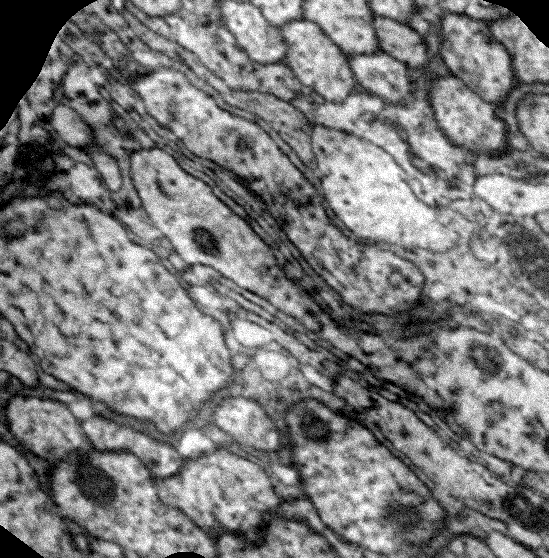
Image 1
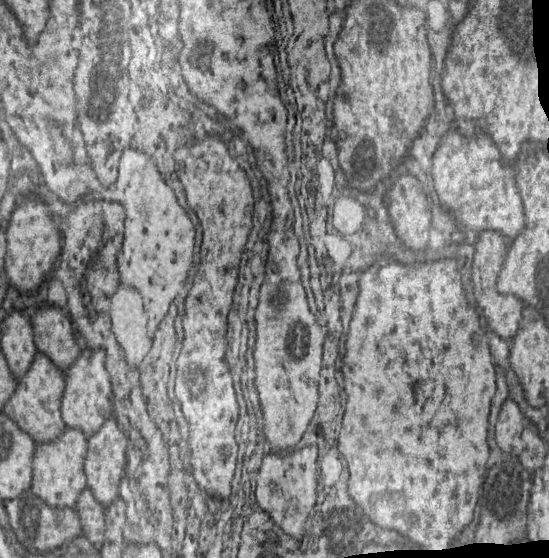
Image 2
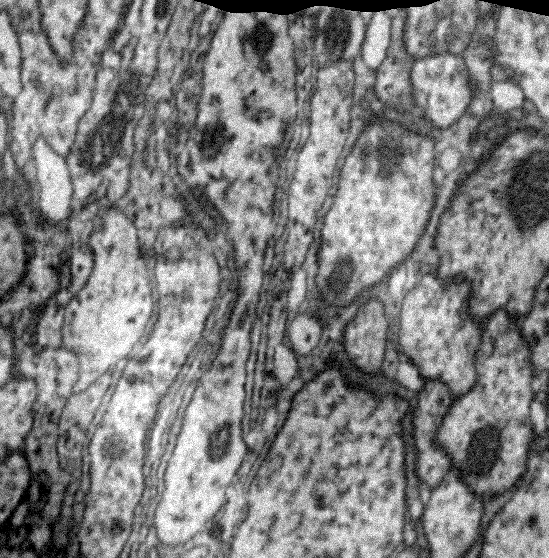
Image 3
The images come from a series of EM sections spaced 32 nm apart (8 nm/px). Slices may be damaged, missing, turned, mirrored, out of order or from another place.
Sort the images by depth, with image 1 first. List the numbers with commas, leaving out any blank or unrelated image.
1, 3, 2

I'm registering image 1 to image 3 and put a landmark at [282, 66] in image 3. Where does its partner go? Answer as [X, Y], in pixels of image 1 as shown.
[526, 455]

